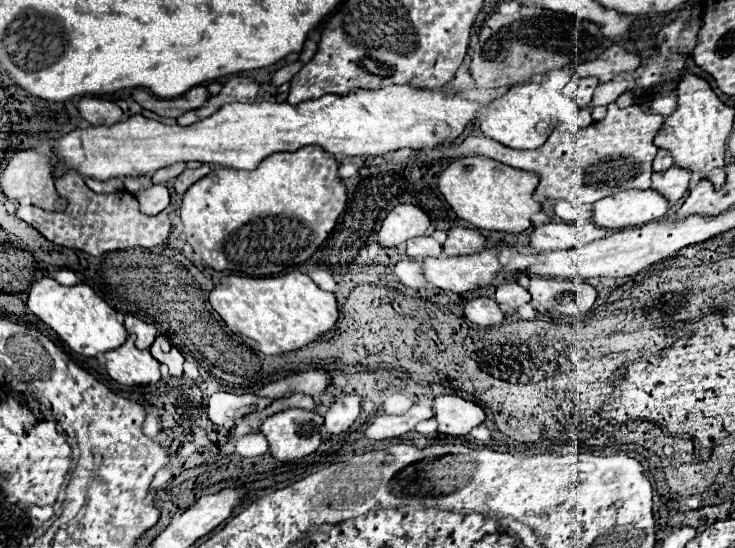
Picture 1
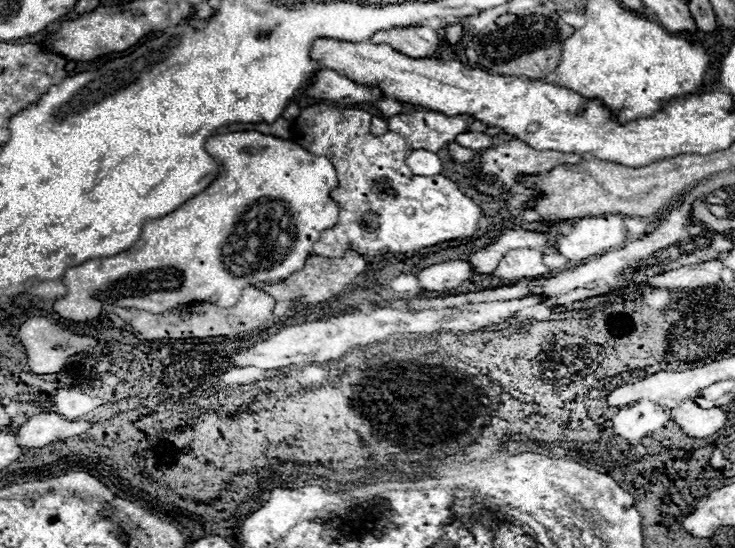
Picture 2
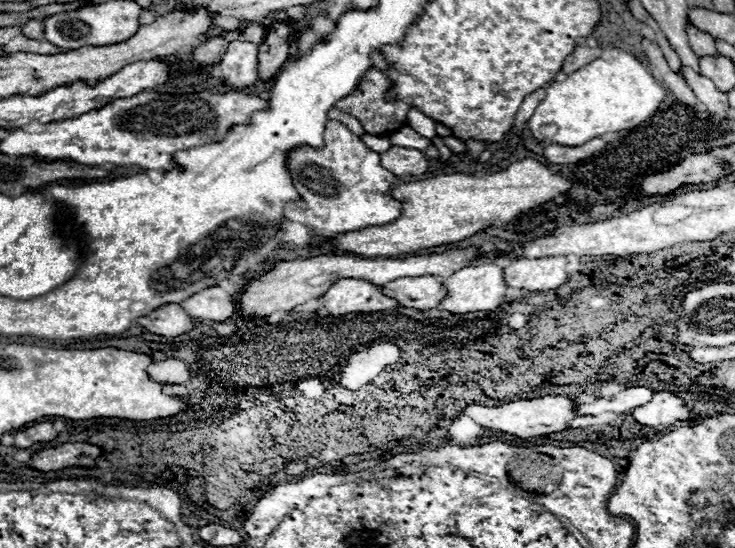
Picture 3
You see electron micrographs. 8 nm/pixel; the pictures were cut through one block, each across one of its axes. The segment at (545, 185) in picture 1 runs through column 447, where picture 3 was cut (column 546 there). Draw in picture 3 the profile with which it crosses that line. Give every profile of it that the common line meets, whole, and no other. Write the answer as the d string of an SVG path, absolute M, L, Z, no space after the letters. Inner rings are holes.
M596 138L596 140L586 142L584 146L576 146L576 148L552 144L552 146L544 148L544 156L552 164L576 164L580 160L586 160L586 158L598 154L604 146L606 146L606 140L602 140L602 138Z

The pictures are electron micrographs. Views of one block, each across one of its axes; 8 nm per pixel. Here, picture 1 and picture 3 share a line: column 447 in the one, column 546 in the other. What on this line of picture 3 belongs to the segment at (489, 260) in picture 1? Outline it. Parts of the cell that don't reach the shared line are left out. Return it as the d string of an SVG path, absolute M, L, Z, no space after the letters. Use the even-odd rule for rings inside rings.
M564 256L544 258L516 258L508 260L502 268L508 288L528 288L532 292L554 290L568 280Z

